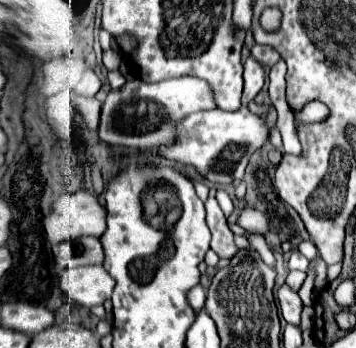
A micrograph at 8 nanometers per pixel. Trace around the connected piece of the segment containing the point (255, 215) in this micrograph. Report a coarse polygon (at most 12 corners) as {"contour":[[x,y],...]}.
{"contour":[[245,207],[237,225],[267,235],[269,213]]}

